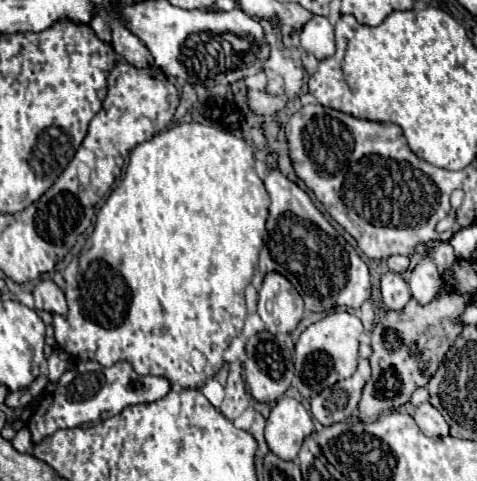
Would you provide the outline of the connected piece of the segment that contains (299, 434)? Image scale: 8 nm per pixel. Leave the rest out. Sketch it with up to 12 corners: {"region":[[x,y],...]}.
{"region":[[299,401],[271,409],[265,439],[271,453],[295,461],[315,425]]}

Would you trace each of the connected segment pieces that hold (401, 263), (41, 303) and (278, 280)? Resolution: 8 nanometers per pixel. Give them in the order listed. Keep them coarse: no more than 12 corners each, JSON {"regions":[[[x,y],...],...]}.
{"regions":[[[389,257],[389,269],[405,273],[409,269],[409,257]],[[51,279],[35,287],[35,309],[67,317],[65,295]],[[267,273],[257,313],[269,333],[291,333],[303,299],[281,273]]]}

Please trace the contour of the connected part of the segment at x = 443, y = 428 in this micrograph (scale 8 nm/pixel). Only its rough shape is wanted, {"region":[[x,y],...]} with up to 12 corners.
{"region":[[426,402],[415,409],[427,437],[449,435],[441,413]]}

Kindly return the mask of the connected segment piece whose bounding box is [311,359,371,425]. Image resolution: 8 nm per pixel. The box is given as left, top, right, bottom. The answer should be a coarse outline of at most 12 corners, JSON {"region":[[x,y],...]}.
{"region":[[369,361],[311,399],[321,425],[347,421],[357,411],[371,375]]}

